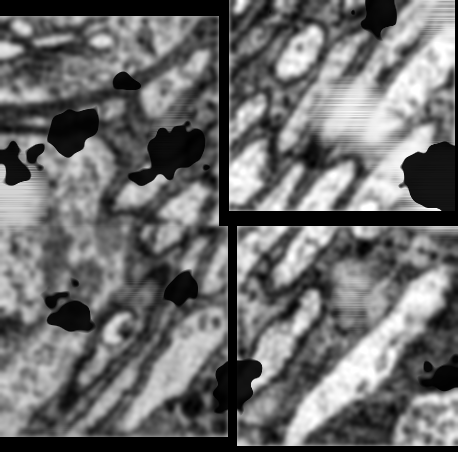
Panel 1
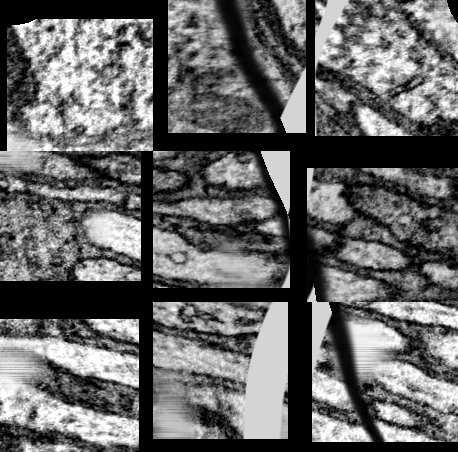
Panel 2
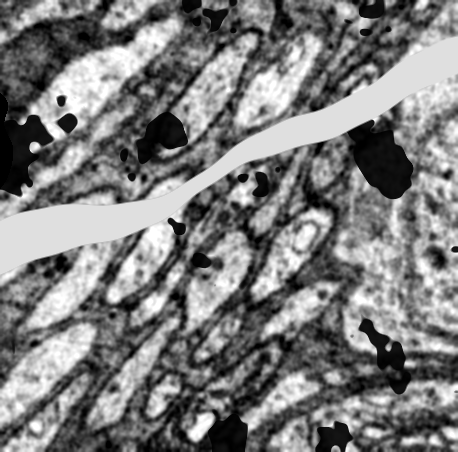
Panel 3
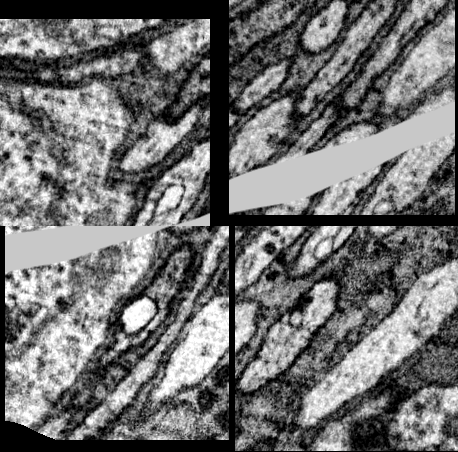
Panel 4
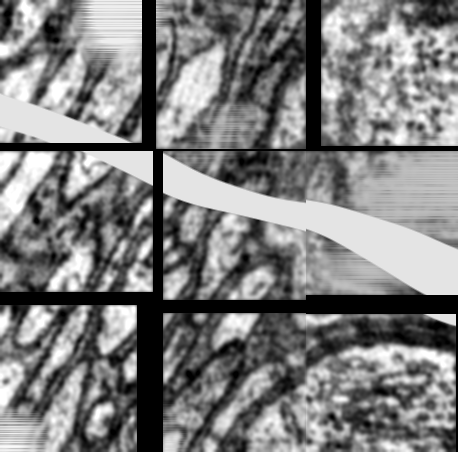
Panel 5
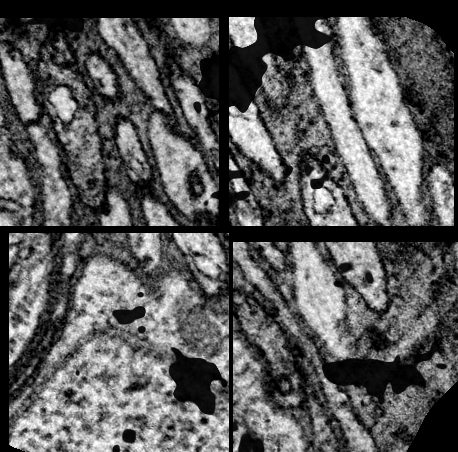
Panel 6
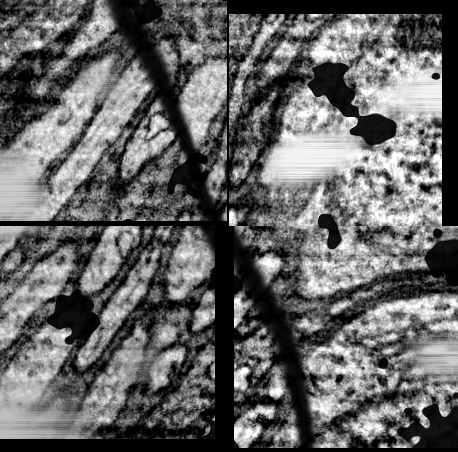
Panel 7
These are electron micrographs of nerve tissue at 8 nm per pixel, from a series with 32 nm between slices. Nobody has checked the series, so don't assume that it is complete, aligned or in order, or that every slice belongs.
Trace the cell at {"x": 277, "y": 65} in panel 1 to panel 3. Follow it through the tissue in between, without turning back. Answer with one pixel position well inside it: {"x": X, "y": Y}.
{"x": 170, "y": 386}

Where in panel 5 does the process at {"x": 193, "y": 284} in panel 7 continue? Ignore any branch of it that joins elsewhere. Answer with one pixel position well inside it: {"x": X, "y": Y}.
{"x": 145, "y": 286}

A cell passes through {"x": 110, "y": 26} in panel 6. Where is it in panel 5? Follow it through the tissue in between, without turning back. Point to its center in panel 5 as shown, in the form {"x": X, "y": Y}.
{"x": 56, "y": 429}

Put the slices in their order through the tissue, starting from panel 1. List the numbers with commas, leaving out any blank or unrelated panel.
1, 4, 3, 6, 5, 7, 2

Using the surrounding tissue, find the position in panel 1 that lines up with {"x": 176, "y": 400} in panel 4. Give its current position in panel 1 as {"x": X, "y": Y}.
{"x": 162, "y": 408}

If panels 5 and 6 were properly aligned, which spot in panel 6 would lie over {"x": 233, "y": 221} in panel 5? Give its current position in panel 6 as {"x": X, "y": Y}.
{"x": 209, "y": 253}

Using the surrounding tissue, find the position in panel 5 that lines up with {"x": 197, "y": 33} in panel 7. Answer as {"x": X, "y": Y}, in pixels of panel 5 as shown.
{"x": 189, "y": 28}

